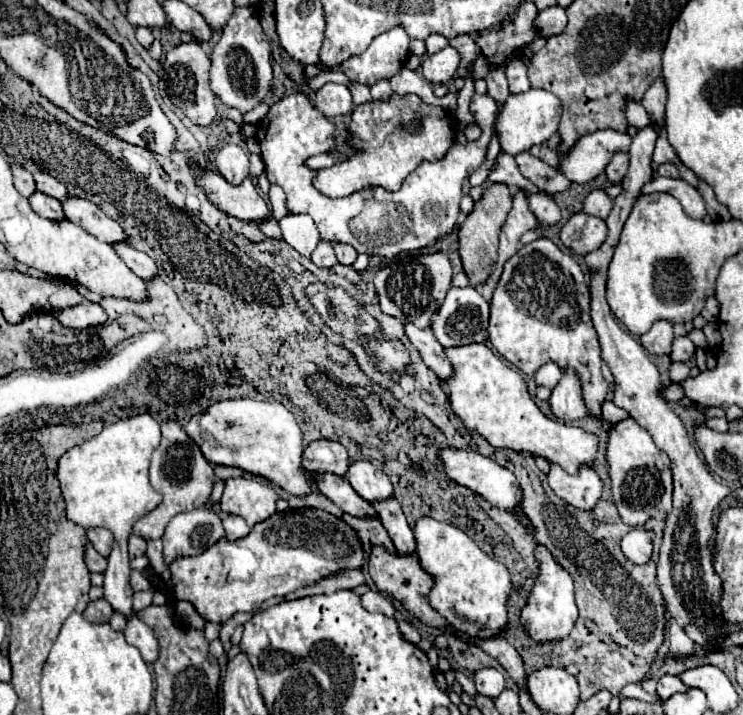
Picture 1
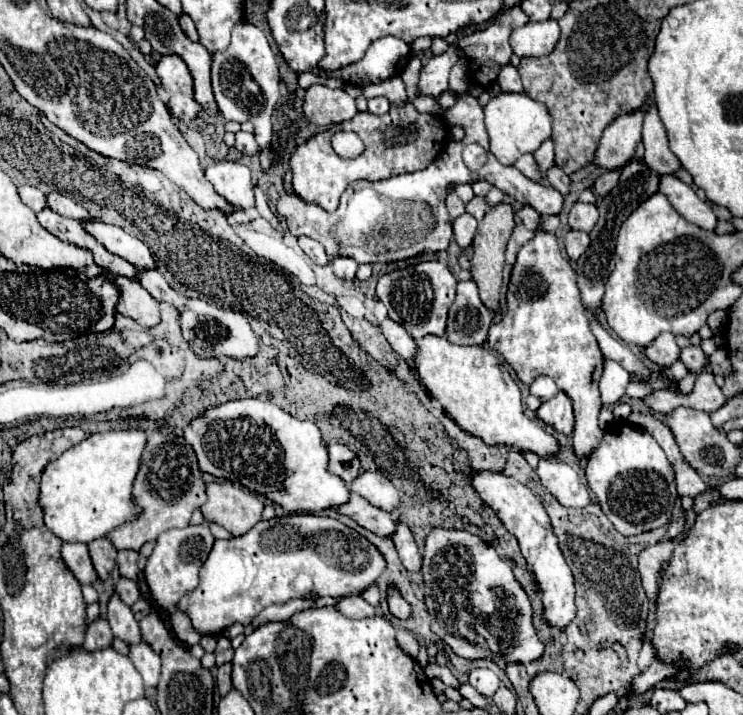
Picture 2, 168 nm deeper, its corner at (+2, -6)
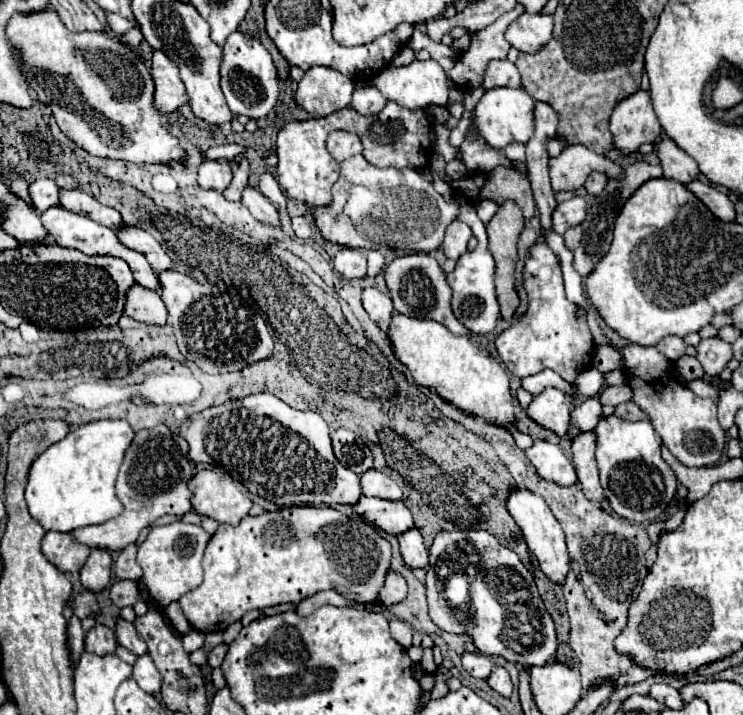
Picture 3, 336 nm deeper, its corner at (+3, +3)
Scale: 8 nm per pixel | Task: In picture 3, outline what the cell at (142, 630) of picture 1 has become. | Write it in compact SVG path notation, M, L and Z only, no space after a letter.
M149 654L137 656L137 662L133 666L133 680L149 694L153 694L161 688L161 674L155 668L155 662Z

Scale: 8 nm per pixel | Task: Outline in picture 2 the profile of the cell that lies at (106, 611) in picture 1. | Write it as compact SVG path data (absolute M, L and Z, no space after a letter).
M96 619L92 625L86 629L86 639L84 639L84 651L98 651L106 649L112 645L112 631L106 619Z

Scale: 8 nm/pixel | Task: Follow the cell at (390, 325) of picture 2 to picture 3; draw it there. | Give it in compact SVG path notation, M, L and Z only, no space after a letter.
M365 288L363 290L363 308L367 310L369 318L387 334L389 322L393 318L393 306L391 306L389 294L379 292L377 288Z

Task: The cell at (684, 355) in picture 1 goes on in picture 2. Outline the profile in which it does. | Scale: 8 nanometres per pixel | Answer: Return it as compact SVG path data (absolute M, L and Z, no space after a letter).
M694 345L682 349L680 361L682 361L690 371L694 371L694 373L704 371L706 365L708 365L708 357L706 357L706 353L702 351L702 347L694 347Z

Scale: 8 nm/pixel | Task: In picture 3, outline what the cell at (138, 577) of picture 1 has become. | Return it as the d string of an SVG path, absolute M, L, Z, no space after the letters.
M115 580L115 584L111 586L111 600L117 608L133 606L137 602L137 596L139 590L133 580Z

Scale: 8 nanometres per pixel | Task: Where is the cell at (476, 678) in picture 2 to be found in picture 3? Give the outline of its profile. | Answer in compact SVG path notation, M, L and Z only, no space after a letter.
M465 652L463 656L461 656L461 660L463 660L463 668L473 676L473 678L479 678L479 680L487 680L489 678L489 674L493 672L493 662L487 658L487 656L483 656L483 654L469 654L469 652Z

